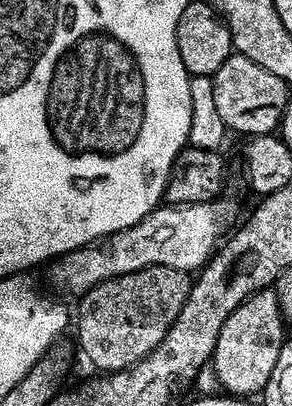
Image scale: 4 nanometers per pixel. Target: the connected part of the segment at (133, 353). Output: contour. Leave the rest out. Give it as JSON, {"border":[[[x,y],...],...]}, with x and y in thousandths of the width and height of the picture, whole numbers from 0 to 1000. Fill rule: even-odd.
{"border":[[[572,650],[517,655],[462,672],[432,670],[404,685],[373,687],[288,724],[271,746],[271,842],[284,862],[353,909],[353,916],[449,911],[469,897],[514,882],[568,845],[586,823],[586,803],[610,786],[647,739],[658,687],[623,665],[592,665]]]}

